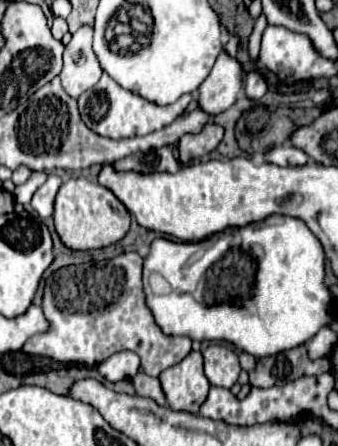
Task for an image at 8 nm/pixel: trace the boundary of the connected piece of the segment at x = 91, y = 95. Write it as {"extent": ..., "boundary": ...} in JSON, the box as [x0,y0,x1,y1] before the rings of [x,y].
{"extent":[79,73,191,139],"boundary":[[[107,73],[101,75],[99,83],[91,89],[87,89],[81,97],[79,97],[79,113],[81,119],[85,121],[85,125],[89,129],[93,129],[95,133],[109,137],[109,139],[125,139],[125,137],[135,137],[135,135],[147,135],[153,133],[169,123],[173,123],[189,105],[191,95],[181,95],[181,99],[177,99],[171,105],[155,105],[127,89],[123,89],[117,81],[113,81]]]}

